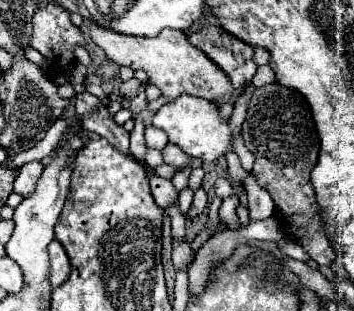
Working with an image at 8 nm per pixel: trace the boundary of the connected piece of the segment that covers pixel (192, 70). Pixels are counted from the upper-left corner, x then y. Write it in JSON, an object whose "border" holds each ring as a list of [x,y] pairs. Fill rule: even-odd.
{"border":[[[90,18],[88,36],[96,46],[100,46],[106,52],[110,62],[120,66],[130,66],[134,70],[144,70],[148,74],[150,84],[158,86],[168,102],[174,102],[182,94],[214,100],[216,96],[228,94],[232,90],[222,70],[218,70],[216,64],[208,62],[208,56],[202,50],[194,48],[186,40],[186,34],[180,30],[164,28],[156,38],[140,38],[130,34],[116,34],[116,30],[104,30],[102,26],[96,26]]]}

